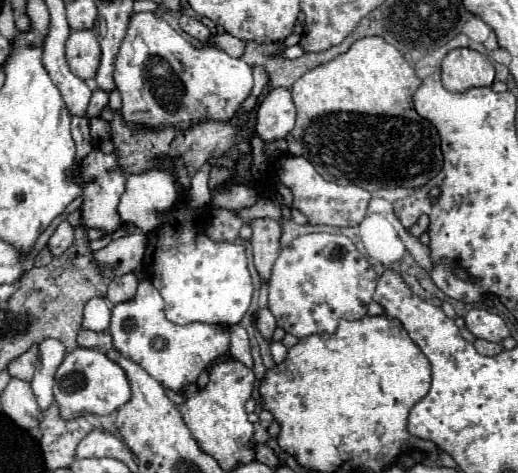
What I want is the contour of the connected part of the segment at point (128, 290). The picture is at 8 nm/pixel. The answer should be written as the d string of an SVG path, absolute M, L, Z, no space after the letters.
M126 274L126 276L116 278L116 280L110 282L108 292L106 292L106 298L108 298L112 304L126 302L126 300L134 298L134 294L136 294L136 286L138 286L136 276L134 276L134 274Z

